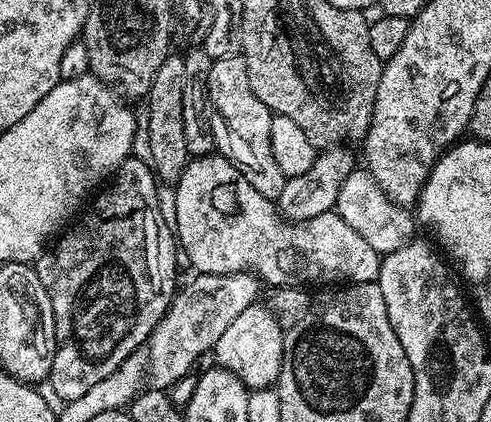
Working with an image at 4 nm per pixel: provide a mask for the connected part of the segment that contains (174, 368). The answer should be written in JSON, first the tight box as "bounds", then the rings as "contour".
{"bounds":[146,272,262,390],"contour":[[[251,272],[247,273],[205,273],[193,276],[188,286],[181,288],[172,298],[168,312],[156,324],[156,329],[146,342],[146,365],[150,370],[150,381],[155,388],[167,390],[182,375],[193,372],[196,360],[203,353],[211,354],[215,350],[218,339],[222,339],[222,331],[246,311],[246,307],[257,304],[256,292],[262,289],[261,282]]]}

